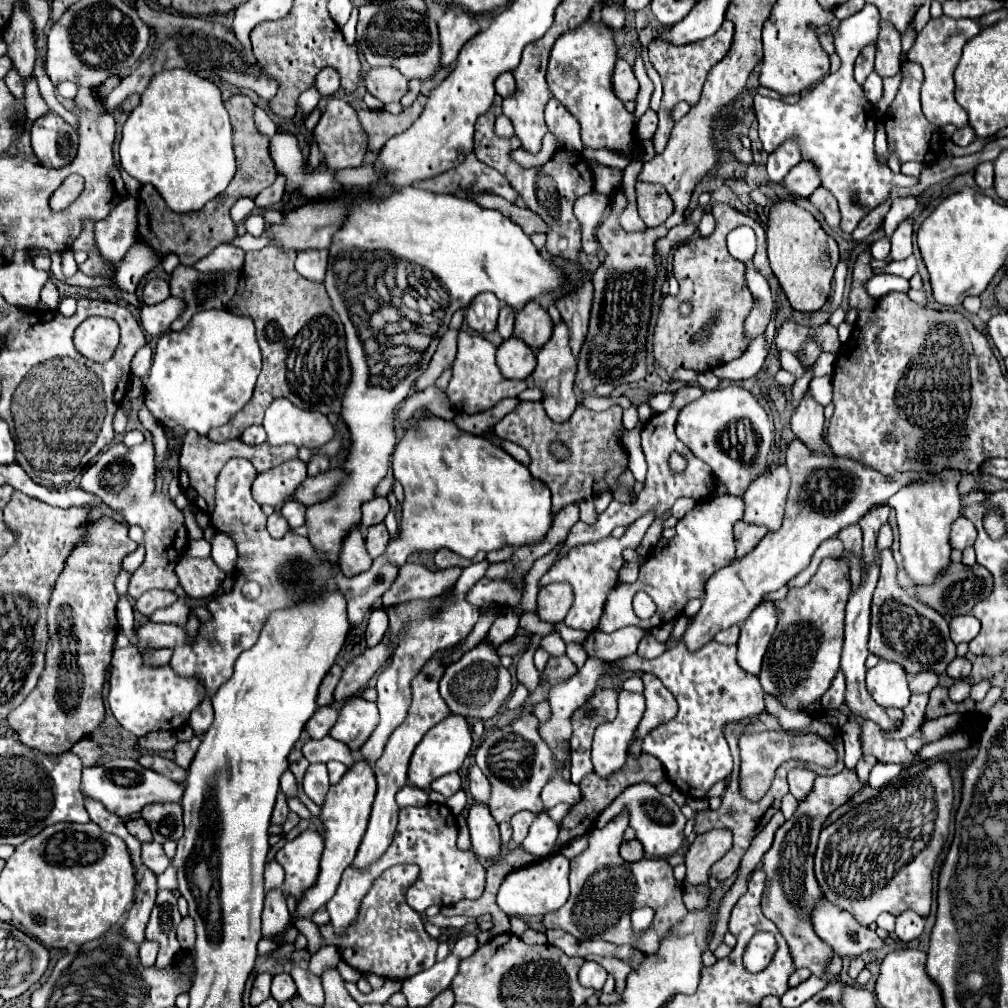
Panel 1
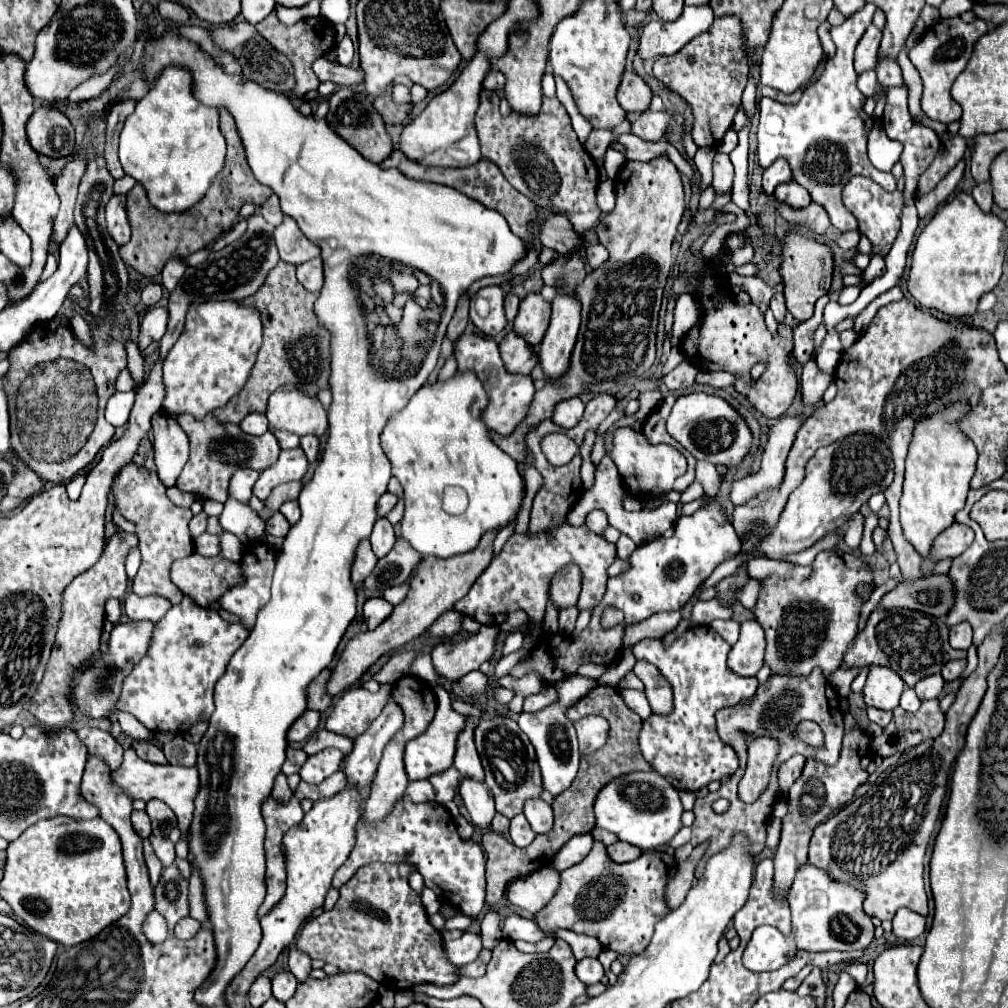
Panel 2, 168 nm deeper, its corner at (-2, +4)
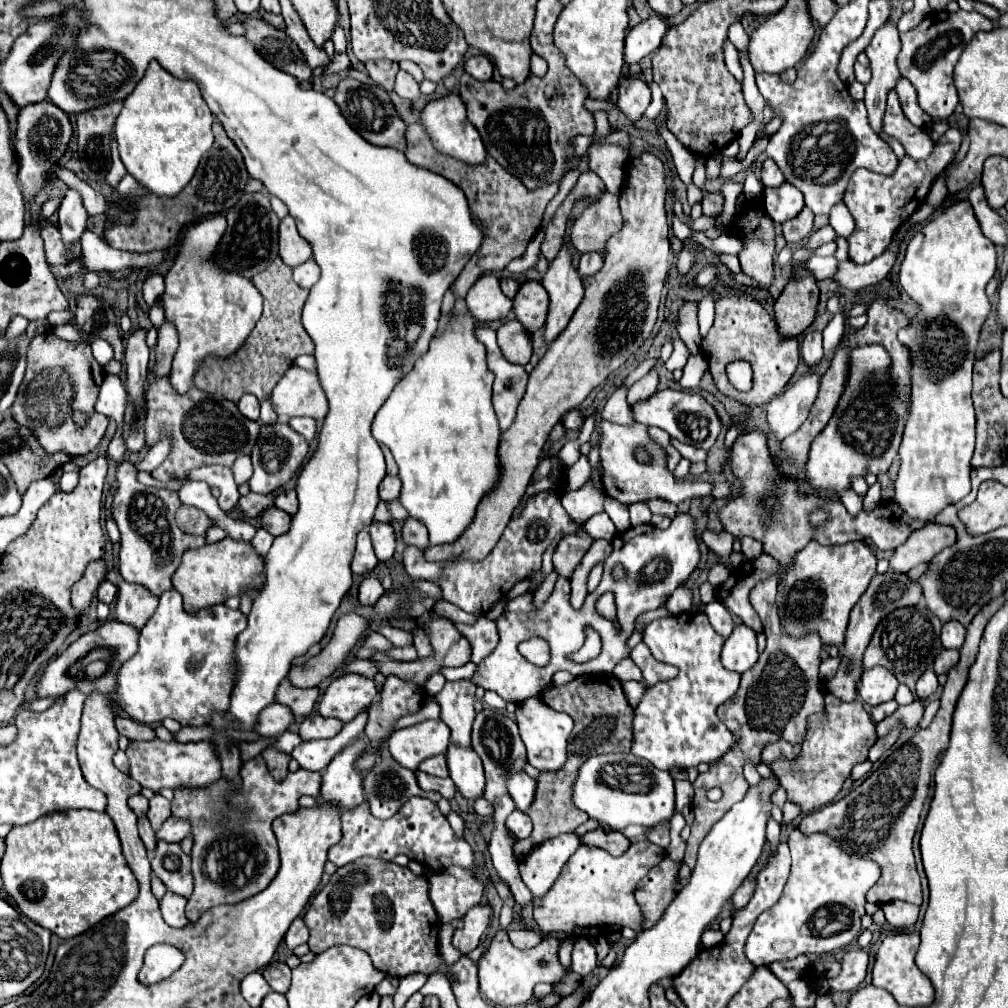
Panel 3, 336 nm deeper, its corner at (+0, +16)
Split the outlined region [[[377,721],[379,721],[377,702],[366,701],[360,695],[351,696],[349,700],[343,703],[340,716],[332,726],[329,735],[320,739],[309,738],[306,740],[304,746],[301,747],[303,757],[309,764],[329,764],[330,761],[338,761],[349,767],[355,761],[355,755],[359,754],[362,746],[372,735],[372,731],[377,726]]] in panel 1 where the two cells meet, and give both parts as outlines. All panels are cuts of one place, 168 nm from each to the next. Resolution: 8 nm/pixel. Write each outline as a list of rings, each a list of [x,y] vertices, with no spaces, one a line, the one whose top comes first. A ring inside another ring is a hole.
[[[360,695],[351,696],[343,703],[340,716],[332,726],[329,736],[350,748],[354,755],[367,742],[379,721],[377,702],[369,702]]]
[[[329,735],[320,739],[309,738],[301,747],[301,751],[309,764],[329,764],[330,761],[338,761],[349,767],[356,759],[346,744]]]

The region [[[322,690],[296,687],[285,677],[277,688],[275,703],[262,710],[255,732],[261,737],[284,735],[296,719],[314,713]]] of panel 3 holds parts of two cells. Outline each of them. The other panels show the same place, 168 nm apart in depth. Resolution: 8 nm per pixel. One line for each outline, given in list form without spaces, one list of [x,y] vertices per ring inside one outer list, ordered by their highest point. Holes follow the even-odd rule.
[[[285,677],[277,688],[275,702],[290,707],[297,718],[307,717],[316,710],[322,690],[322,687],[296,687]]]
[[[275,702],[262,710],[255,732],[261,737],[280,737],[296,719],[290,707]]]

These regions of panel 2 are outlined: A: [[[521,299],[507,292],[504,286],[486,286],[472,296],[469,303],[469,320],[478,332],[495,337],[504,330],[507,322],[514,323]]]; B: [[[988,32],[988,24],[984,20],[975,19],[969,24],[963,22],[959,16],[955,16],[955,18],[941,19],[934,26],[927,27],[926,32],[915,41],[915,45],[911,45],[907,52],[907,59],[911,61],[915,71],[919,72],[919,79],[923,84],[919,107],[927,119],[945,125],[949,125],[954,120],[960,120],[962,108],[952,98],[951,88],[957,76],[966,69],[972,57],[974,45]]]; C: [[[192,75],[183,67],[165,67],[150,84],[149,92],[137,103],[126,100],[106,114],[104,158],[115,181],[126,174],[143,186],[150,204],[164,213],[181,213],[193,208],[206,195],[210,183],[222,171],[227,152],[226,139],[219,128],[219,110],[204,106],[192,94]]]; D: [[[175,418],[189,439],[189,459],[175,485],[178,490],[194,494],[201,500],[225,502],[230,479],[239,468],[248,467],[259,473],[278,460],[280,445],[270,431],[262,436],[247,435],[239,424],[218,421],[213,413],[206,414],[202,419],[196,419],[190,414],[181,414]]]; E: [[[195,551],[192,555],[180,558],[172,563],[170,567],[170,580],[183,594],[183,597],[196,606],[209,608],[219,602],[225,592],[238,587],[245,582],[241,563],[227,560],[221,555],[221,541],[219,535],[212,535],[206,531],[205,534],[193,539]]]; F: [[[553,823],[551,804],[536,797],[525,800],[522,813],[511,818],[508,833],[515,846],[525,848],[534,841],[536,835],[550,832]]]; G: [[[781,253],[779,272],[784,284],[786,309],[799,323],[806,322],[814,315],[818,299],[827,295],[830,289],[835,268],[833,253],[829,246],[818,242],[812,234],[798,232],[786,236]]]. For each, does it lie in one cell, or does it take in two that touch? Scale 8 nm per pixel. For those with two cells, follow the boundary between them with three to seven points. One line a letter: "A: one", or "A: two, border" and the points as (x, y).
A: two, border (506, 290), (503, 306), (507, 321)
B: one
C: two, border (136, 103), (134, 109), (125, 118), (118, 135), (118, 160), (125, 173)
D: one
E: two, border (195, 551), (207, 556), (220, 555)
F: two, border (522, 812), (525, 820), (537, 834)
G: one

